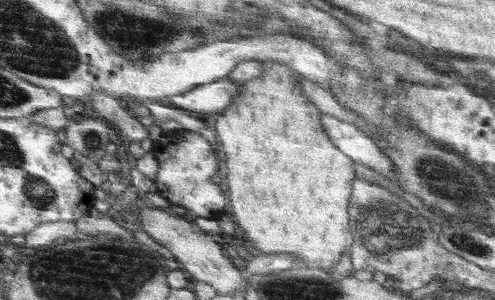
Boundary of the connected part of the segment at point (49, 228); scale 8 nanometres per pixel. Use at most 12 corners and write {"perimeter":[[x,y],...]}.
{"perimeter":[[42,222],[25,235],[24,247],[45,248],[62,236],[86,237],[75,222]]}

